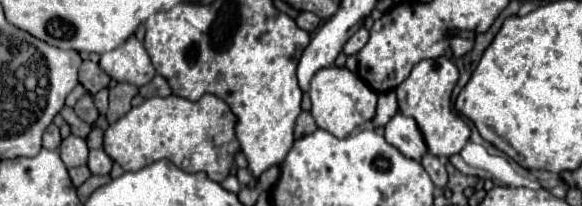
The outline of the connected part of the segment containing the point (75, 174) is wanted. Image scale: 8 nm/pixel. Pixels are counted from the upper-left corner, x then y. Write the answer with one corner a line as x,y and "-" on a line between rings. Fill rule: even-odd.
82,165
82,167
74,167
74,169
68,169
68,175
70,175
70,179
72,179
72,183
78,187
78,185
82,185
92,173
90,173
90,169
86,167
86,165

